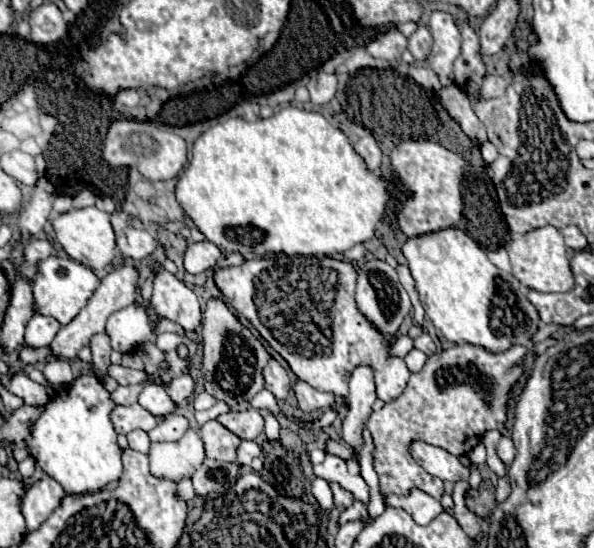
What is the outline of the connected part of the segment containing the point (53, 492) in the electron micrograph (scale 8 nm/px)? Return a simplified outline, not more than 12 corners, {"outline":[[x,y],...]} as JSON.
{"outline":[[51,477],[31,483],[21,507],[37,529],[65,491]]}

